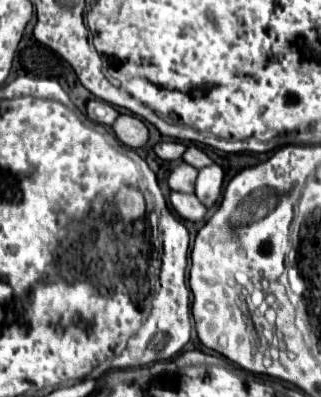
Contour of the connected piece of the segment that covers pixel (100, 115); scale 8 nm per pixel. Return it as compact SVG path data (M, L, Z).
M95 98L95 100L89 100L89 102L87 102L87 116L89 116L89 120L93 120L93 122L111 126L111 124L115 122L115 118L119 116L119 112L117 112L111 104L107 104L105 100Z

